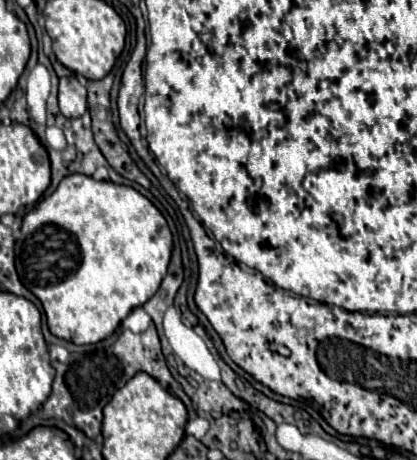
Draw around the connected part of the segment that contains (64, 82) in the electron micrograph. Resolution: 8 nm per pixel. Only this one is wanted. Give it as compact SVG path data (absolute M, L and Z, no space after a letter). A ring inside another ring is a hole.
M77 76L59 80L59 110L65 118L79 118L87 110L87 90Z

